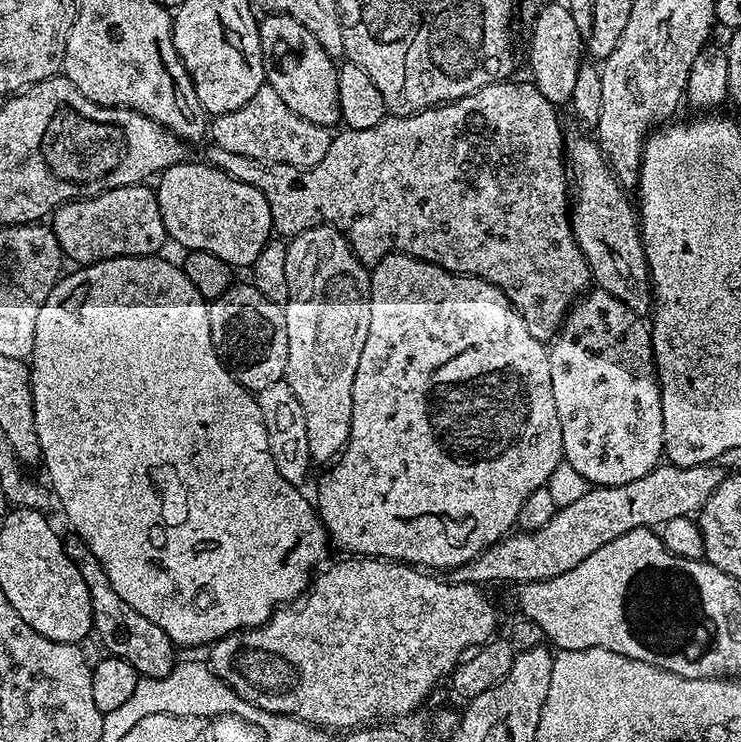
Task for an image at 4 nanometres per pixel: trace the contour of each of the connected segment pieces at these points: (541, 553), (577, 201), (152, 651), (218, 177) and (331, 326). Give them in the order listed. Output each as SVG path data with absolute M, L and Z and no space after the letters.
M661 462L650 474L638 478L634 482L626 482L622 486L610 486L602 488L592 486L570 505L557 507L554 518L533 532L523 530L515 534L509 534L497 544L492 544L480 556L476 556L460 568L453 568L450 572L451 583L454 584L474 584L477 586L489 586L495 580L513 580L513 585L529 584L535 580L549 580L558 578L558 574L566 574L578 566L584 558L590 558L594 550L598 550L606 542L614 542L614 538L622 538L635 528L659 529L670 518L682 518L683 516L695 517L701 508L706 506L710 494L718 490L718 486L724 481L725 473L716 469L715 463L699 464L689 468L679 468L676 464Z
M576 136L573 140L571 137L566 144L566 156L574 173L572 233L590 266L595 287L609 292L639 316L647 317L654 307L654 285L640 238L638 212L628 202L625 185L609 168L603 149L588 136Z
M65 535L63 542L70 562L78 566L78 574L82 574L82 582L86 582L86 590L90 590L92 632L104 643L103 651L107 655L117 656L130 662L130 666L134 666L134 670L140 673L141 677L162 678L170 674L178 663L178 657L176 657L178 648L166 634L166 630L162 630L162 626L154 626L150 618L138 614L138 610L134 610L134 606L130 606L118 594L118 590L114 590L106 570L102 570L102 562L94 558L90 546L86 546L86 542L82 542L80 536Z
M207 162L188 163L175 164L159 173L160 185L154 188L169 241L177 240L188 252L214 254L233 269L247 269L274 236L266 198L254 186Z
M322 223L291 237L286 244L288 303L283 305L283 309L288 335L288 357L284 379L290 390L294 390L298 402L302 402L310 454L320 466L335 461L348 444L354 406L354 374L358 374L358 358L362 354L362 346L366 346L366 334L370 334L372 277L369 269L348 244L347 235L338 229Z

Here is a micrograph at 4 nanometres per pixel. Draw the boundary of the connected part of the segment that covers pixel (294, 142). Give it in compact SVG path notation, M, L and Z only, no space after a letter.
M267 86L260 88L258 94L246 102L246 106L217 116L210 124L210 140L215 147L267 164L289 164L299 168L318 166L318 162L326 158L332 138L333 133L329 129L308 122L290 110L290 106L282 102L278 90Z

